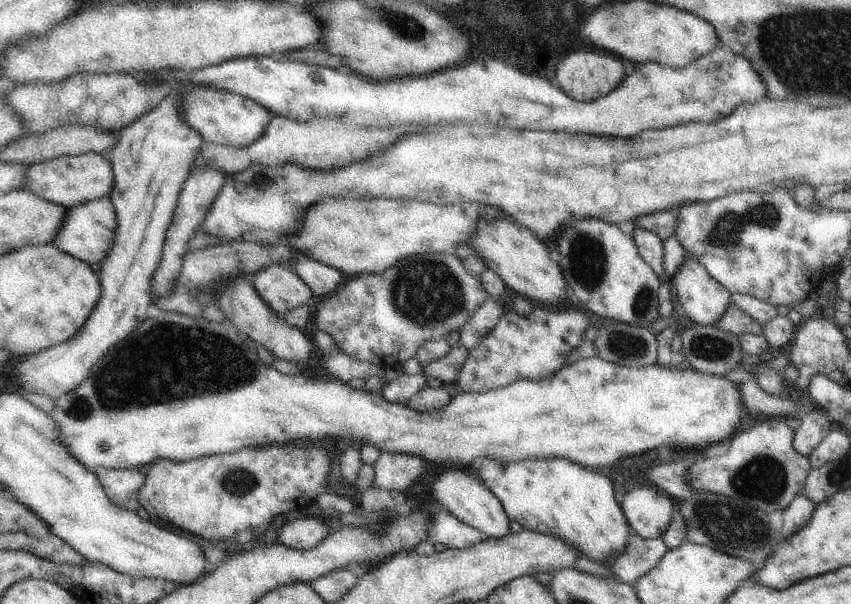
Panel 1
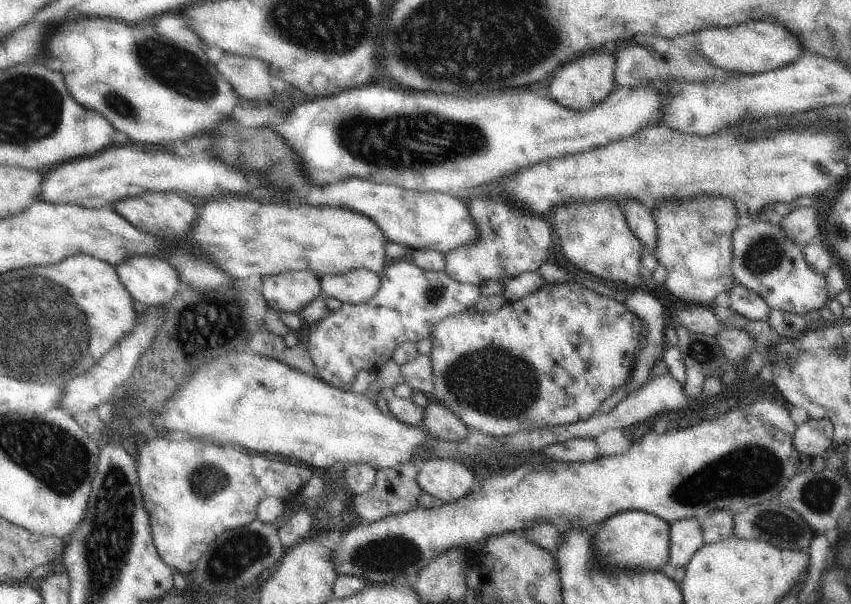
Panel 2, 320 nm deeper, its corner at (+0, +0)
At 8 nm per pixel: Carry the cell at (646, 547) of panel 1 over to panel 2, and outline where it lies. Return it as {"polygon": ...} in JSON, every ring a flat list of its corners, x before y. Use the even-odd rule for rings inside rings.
{"polygon":[[686,518,671,524,669,570,684,568,703,545,702,524,698,518]]}

